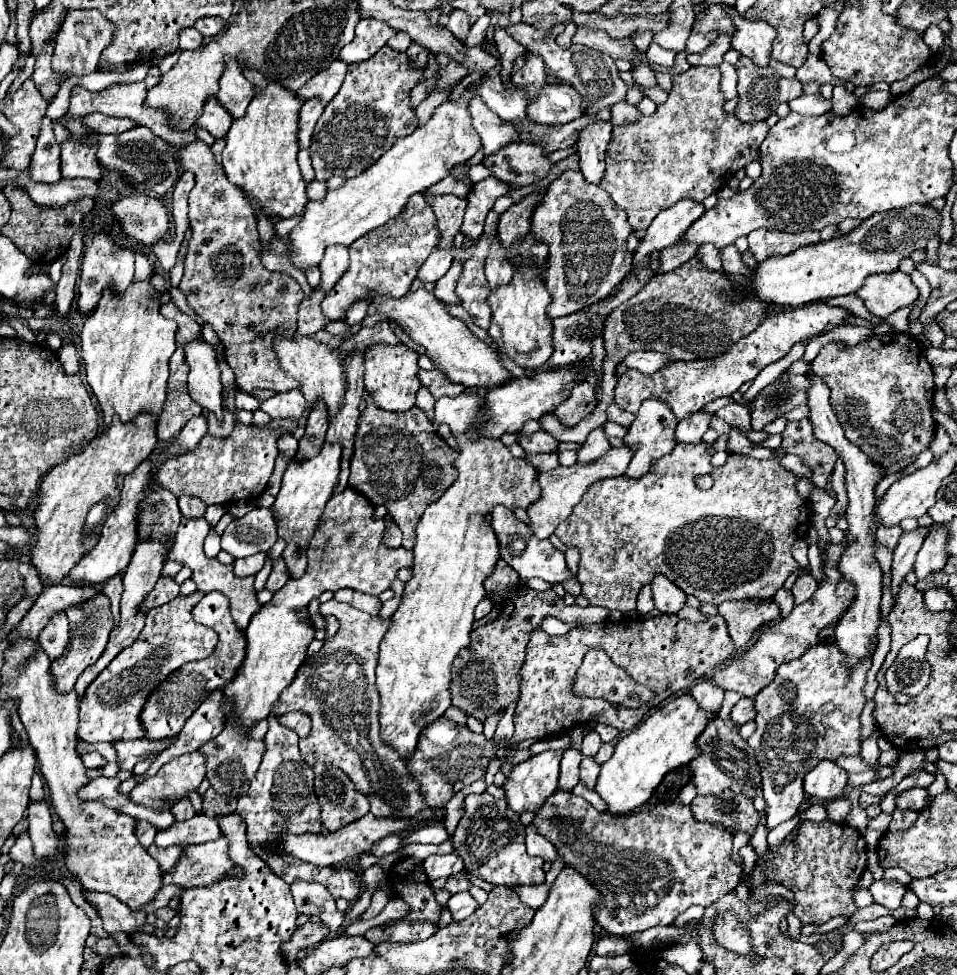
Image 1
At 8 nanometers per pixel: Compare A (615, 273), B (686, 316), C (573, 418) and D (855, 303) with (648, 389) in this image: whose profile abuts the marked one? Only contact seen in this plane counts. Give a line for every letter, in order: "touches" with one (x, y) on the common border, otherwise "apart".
A: apart
B: touches (725, 351)
C: apart
D: touches (836, 306)

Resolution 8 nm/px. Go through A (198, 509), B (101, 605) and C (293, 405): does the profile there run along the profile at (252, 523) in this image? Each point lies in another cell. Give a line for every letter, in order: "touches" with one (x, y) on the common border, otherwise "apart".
A: apart
B: apart
C: apart

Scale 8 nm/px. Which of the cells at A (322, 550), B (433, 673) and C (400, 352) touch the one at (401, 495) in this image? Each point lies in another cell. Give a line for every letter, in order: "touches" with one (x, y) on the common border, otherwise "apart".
A: touches (362, 494)
B: touches (438, 498)
C: touches (384, 408)

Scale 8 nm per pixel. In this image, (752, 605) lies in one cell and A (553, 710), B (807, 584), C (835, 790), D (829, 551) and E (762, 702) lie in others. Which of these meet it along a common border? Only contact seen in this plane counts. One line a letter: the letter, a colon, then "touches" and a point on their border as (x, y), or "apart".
A: touches (728, 631)
B: apart
C: apart
D: touches (771, 621)
E: apart

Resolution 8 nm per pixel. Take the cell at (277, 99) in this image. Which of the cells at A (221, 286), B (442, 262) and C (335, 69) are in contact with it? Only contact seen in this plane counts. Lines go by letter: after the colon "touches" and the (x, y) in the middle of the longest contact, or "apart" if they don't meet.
A: touches (227, 177)
B: apart
C: touches (300, 96)

